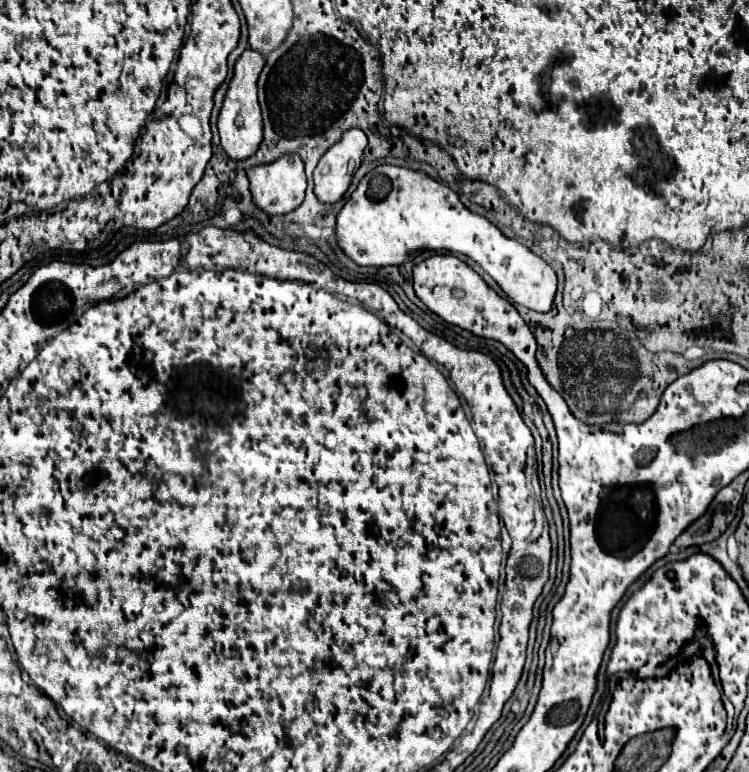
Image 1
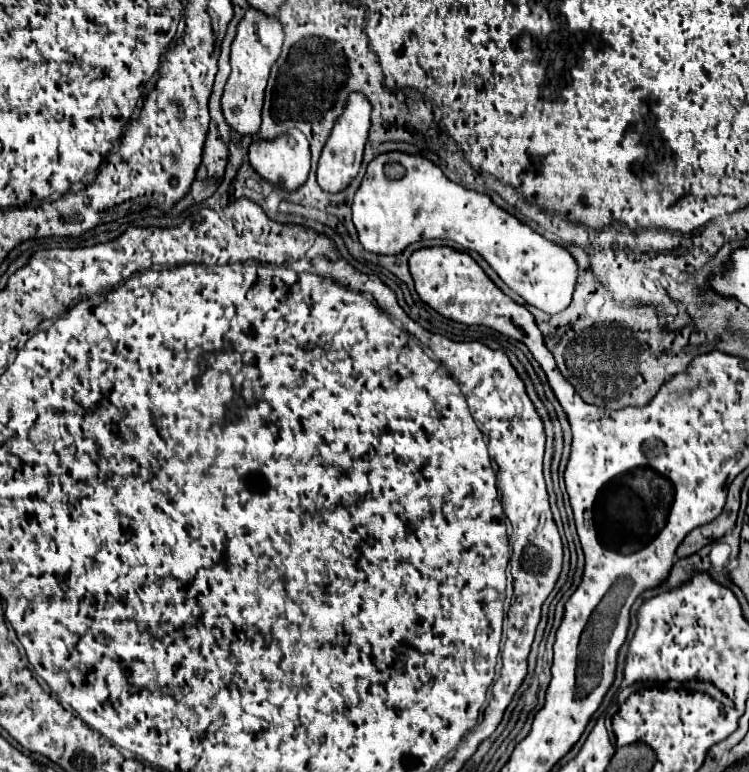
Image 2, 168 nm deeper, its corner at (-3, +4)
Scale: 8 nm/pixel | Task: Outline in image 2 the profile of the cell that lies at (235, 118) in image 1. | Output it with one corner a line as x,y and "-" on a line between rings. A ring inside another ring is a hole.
249,7
243,19
237,25
237,35
231,43
231,75
225,83
223,91
223,113
231,129
239,135
255,137
261,127
261,107
263,107
263,93
269,79
271,65
279,59
283,45
283,25
277,15
265,15
259,9

